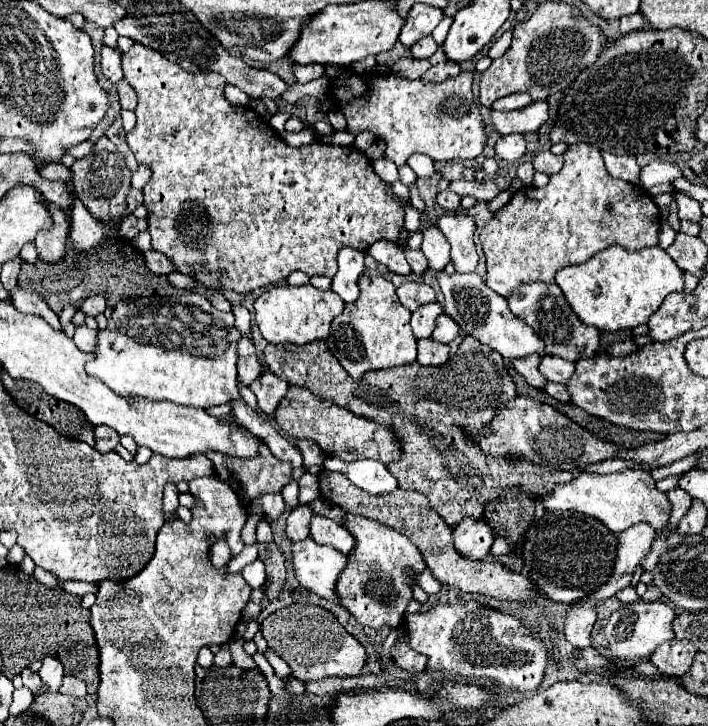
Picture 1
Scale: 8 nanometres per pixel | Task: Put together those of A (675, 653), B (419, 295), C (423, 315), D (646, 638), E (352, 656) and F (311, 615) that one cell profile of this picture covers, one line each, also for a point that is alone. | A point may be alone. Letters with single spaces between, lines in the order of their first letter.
A
B
C
D
E F

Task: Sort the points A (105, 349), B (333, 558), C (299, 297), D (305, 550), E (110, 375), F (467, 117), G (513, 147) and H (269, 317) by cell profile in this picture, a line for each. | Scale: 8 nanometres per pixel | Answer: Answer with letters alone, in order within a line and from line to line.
A E
B D
C H
F
G

